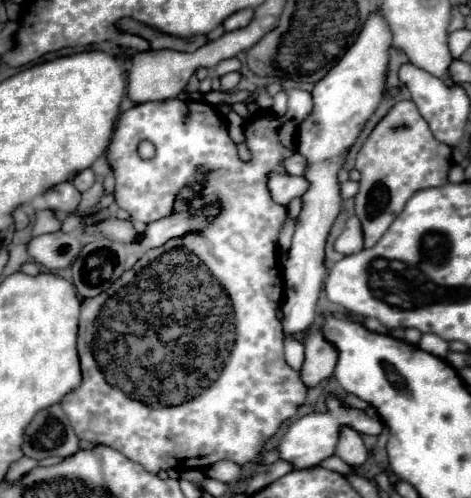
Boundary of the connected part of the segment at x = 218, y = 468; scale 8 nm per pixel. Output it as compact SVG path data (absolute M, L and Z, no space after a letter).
M229 460L217 462L217 464L213 464L205 470L205 474L209 478L219 480L219 482L233 482L233 480L239 478L239 472L241 472L241 468L235 462L229 462Z

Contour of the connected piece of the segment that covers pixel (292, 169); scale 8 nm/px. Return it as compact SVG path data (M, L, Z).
M297 152L297 154L293 154L291 158L285 160L285 168L287 168L287 172L293 174L293 176L303 176L305 170L307 170L307 160L305 160L305 156L301 156L301 154Z

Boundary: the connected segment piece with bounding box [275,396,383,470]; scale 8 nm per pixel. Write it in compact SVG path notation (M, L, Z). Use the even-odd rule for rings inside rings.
M329 396L327 398L327 412L325 414L307 414L299 420L295 420L289 430L283 434L283 438L279 440L277 444L277 454L281 460L289 462L295 470L303 470L303 468L311 468L311 466L317 466L319 462L323 462L325 458L333 456L333 448L337 444L337 434L341 432L341 426L353 426L353 430L361 432L361 434L381 434L383 426L381 424L371 424L371 418L361 412L361 410L353 410L353 408L347 408L343 406L343 402L335 396Z

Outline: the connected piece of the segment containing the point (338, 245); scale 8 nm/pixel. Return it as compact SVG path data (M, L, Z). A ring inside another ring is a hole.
M357 216L347 220L343 234L335 242L335 250L341 254L355 254L357 250L363 250L363 230Z

